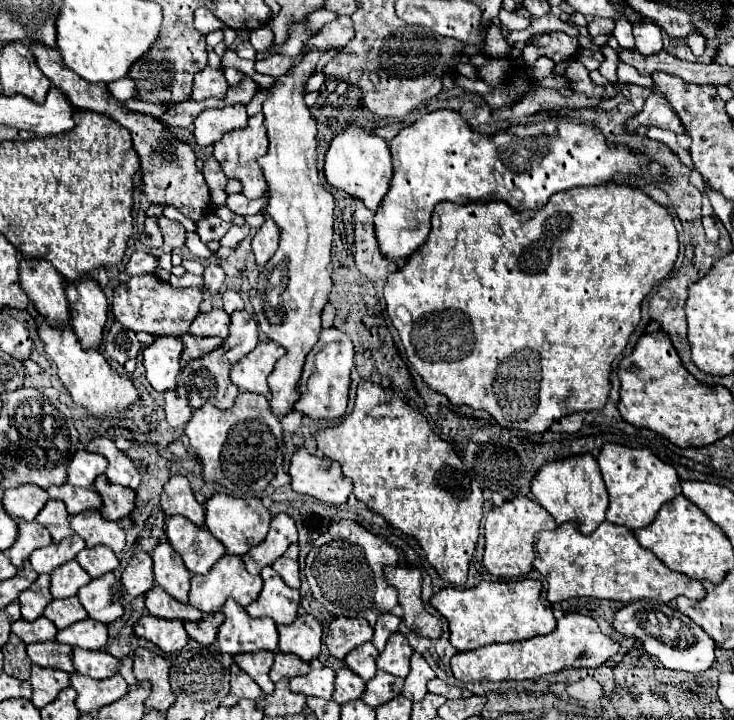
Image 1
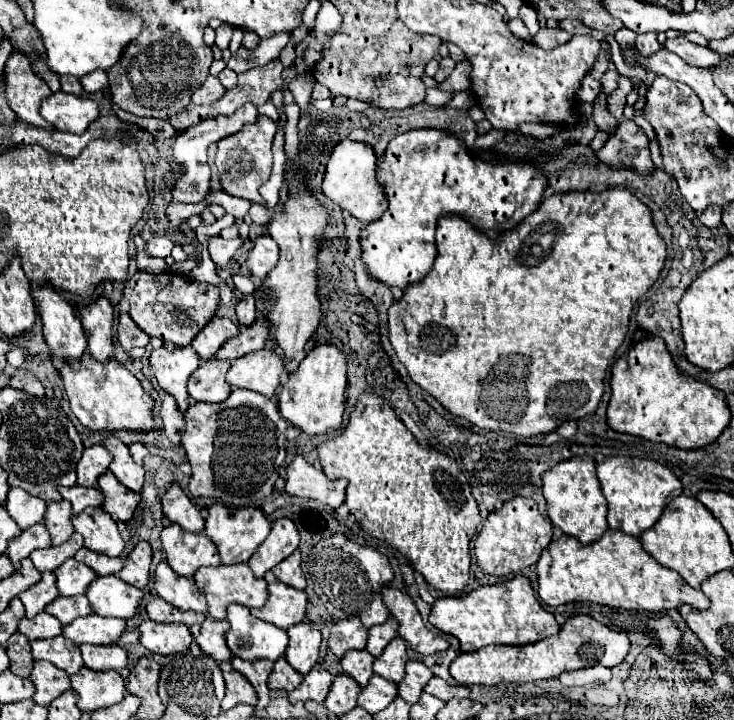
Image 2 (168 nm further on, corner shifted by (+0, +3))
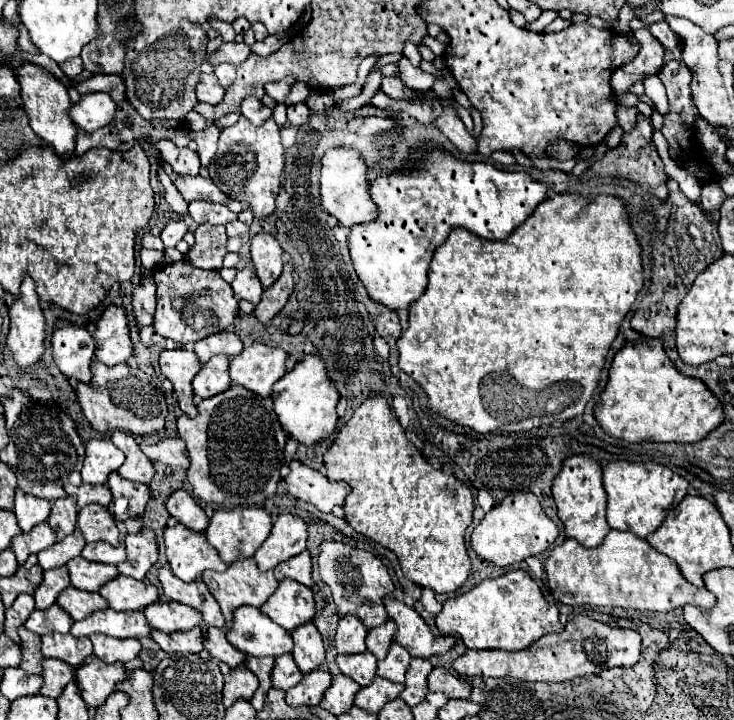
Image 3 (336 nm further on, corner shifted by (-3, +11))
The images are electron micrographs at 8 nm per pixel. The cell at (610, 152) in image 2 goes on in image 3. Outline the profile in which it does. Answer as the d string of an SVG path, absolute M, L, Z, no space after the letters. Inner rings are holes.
M643 114L637 116L637 126L633 132L625 132L623 140L617 148L609 148L605 152L605 156L601 160L597 160L589 170L587 176L595 176L595 178L605 178L605 176L615 176L615 178L625 178L631 180L635 184L639 184L647 194L659 198L661 202L667 200L667 174L663 170L663 160L659 158L655 144L651 140L653 136L653 126L649 122L649 118L645 118Z

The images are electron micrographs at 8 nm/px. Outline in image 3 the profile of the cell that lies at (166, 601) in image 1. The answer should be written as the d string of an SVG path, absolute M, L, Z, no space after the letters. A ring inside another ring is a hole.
M157 602L157 604L147 606L143 612L147 616L149 626L165 634L187 632L203 622L201 616L193 612L193 608L177 604L177 602L163 602L163 604Z

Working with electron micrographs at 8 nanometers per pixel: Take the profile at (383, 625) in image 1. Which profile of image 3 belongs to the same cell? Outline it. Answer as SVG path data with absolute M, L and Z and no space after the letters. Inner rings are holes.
M391 620L381 624L381 628L369 630L369 634L367 634L367 650L377 660L383 660L387 656L387 652L389 652L391 642L393 642L393 634L395 634L395 624Z

